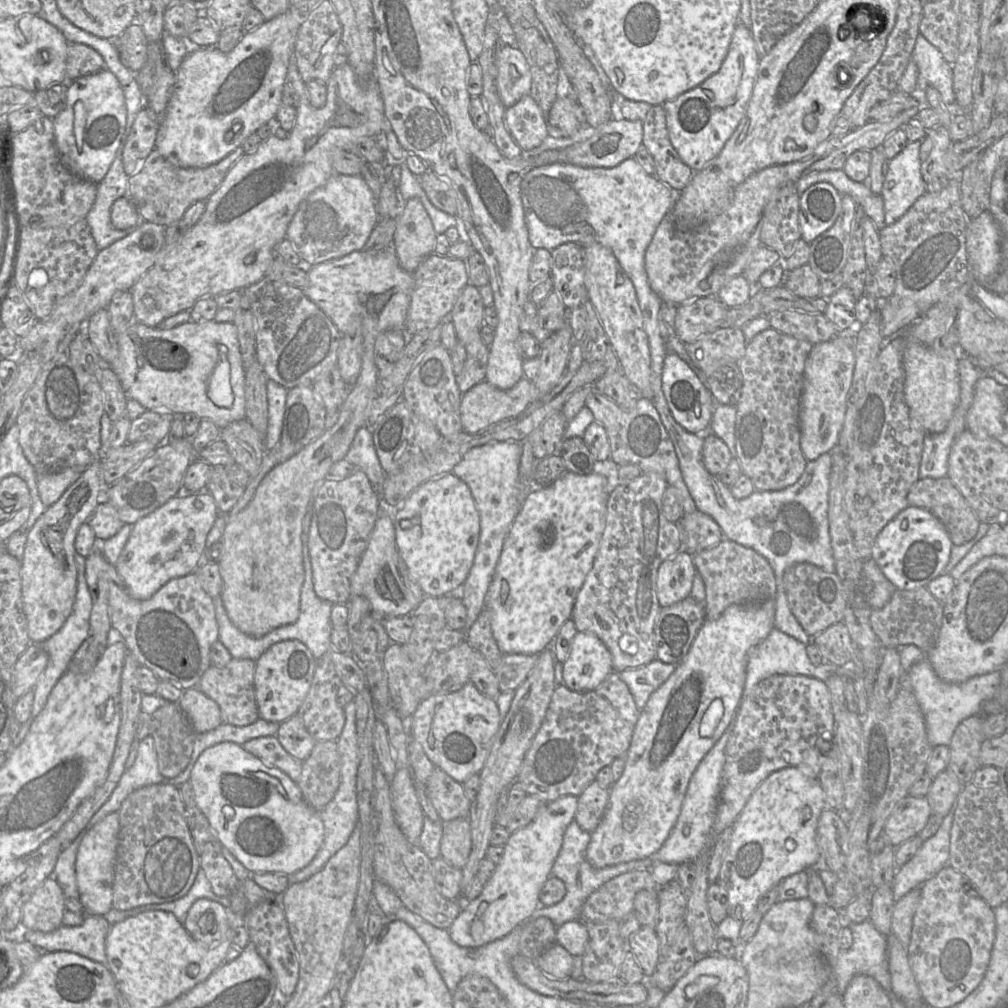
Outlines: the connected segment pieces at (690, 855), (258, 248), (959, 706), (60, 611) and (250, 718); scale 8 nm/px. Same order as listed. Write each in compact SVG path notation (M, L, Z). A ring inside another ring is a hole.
M735 720L729 724L721 738L697 766L689 781L675 826L661 848L651 856L654 862L680 865L683 862L695 861L699 857L705 856L713 848L715 844L715 840L713 840L713 823L719 802L719 793L725 765L725 749L734 725ZM685 827L689 827L690 829L688 835L684 834Z
M294 52L291 54L289 59L287 78L297 94L296 119L293 129L290 131L288 137L280 139L277 138L275 134L272 134L269 138L260 142L254 153L245 153L241 156L228 171L220 186L206 200L205 211L198 222L189 227L182 238L176 243L170 245L164 244L163 248L157 255L154 265L142 277L140 277L130 289L133 297L134 320L149 327L158 327L164 319L181 311L190 311L195 302L199 299L215 297L219 294L227 293L232 290L242 291L246 287L260 281L265 277L266 271L273 260L275 246L278 245L283 238L285 238L288 225L296 213L300 203L315 189L323 186L327 182L328 178L334 173L332 158L336 151L341 149L354 149L360 138L375 137L380 132L386 131L387 118L384 113L384 102L377 81L373 79L367 83L362 83L348 63L334 68L330 78L326 82L326 102L320 108L315 108L309 101L305 82L302 80L297 69Z
M926 658L911 666L902 679L902 686L910 687L920 705L926 722L928 741L932 747L949 746L956 727L964 719L980 714L982 704L996 695L1000 684L1000 671L974 676L961 683L944 682Z
M100 459L91 463L80 477L70 485L62 496L44 513L27 532L27 540L21 559L21 592L23 610L26 616L28 637L32 643L46 640L57 632L72 611L76 595L76 567L74 562L75 538L80 525L87 522L97 504L102 502L103 487L100 473Z
M232 658L224 667L211 665L193 688L198 688L219 705L223 723L247 726L260 718L254 688L255 668L254 660Z

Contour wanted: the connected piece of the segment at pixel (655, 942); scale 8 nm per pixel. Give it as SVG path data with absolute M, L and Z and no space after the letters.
M641 926L630 937L628 950L634 954L645 978L650 978L659 962L659 940L655 928Z

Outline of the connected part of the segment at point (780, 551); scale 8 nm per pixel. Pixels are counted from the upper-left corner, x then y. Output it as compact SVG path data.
M662 374L651 376L650 381L653 390L652 402L674 444L684 481L697 510L711 516L717 522L724 533L724 539L751 548L767 559L776 580L774 628L805 645L811 643L812 637L801 627L789 607L784 574L789 567L803 562L813 564L825 572L836 573L828 520L831 452L826 452L815 460L807 461L799 480L785 489L755 490L746 498L736 499L730 487L705 468L702 457L704 440L686 431L675 421L662 389Z

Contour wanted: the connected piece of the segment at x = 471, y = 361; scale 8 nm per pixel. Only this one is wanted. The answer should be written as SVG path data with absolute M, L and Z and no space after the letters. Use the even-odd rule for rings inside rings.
M472 332L466 344L467 359L463 370L457 375L457 385L462 394L485 381L489 358L489 347L482 340L480 332Z

